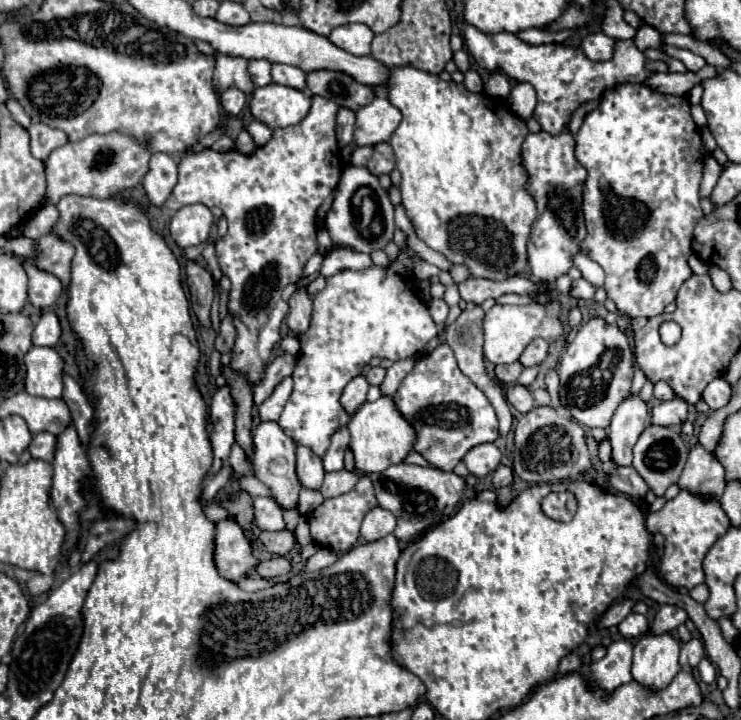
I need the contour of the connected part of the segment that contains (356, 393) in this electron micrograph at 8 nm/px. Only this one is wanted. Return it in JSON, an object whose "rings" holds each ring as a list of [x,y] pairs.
{"rings":[[[360,374],[360,376],[356,376],[356,378],[352,378],[350,382],[348,382],[348,386],[344,388],[344,394],[342,394],[342,398],[340,398],[340,402],[342,402],[342,406],[346,408],[346,412],[348,414],[352,414],[354,410],[358,410],[364,402],[366,402],[366,392],[368,392],[368,380]]]}

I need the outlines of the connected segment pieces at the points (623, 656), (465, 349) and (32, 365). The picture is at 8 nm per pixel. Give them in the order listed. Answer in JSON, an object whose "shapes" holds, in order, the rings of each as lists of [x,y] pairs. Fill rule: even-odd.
{"shapes":[[[[616,640],[608,646],[606,656],[600,662],[592,664],[592,672],[588,680],[592,688],[614,690],[620,684],[632,682],[632,644],[628,640]],[[598,684],[598,686],[596,686]]],[[[474,306],[470,310],[464,310],[456,322],[452,322],[448,328],[446,328],[446,342],[448,346],[454,350],[456,354],[456,360],[458,360],[458,366],[460,370],[480,388],[484,390],[484,394],[488,396],[488,400],[492,402],[496,414],[498,414],[498,420],[500,420],[500,436],[506,436],[512,428],[512,414],[510,414],[510,408],[508,408],[508,402],[502,394],[502,390],[492,382],[492,378],[486,374],[486,368],[484,368],[484,354],[482,354],[482,318],[484,318],[484,310],[480,306]]],[[[32,346],[24,356],[26,382],[24,388],[30,396],[60,398],[62,396],[62,358],[54,348]]]]}

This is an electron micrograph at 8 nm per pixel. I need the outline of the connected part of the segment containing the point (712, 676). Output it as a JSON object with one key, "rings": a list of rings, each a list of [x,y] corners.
{"rings":[[[703,658],[698,665],[701,680],[707,684],[711,684],[716,681],[716,669],[712,667],[712,665],[713,664],[706,658]]]}

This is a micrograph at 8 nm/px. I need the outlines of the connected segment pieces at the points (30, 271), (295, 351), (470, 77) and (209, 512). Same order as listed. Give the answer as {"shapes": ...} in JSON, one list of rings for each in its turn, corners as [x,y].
{"shapes":[[[[24,264],[26,274],[30,278],[28,282],[28,300],[36,308],[48,308],[56,302],[56,298],[62,294],[62,282],[48,272],[42,272],[30,264]]],[[[286,336],[282,342],[280,342],[280,348],[284,352],[290,352],[292,356],[298,356],[300,354],[300,342],[296,336]]],[[[468,70],[466,74],[464,74],[466,78],[464,78],[464,84],[466,84],[466,88],[468,90],[472,90],[472,92],[482,92],[482,80],[480,80],[480,76],[474,72],[474,70]]],[[[210,504],[208,508],[206,508],[206,516],[212,520],[212,522],[220,522],[220,520],[224,520],[226,516],[230,516],[230,512],[226,510],[226,508],[222,508],[222,506],[218,506],[218,504]]]]}

